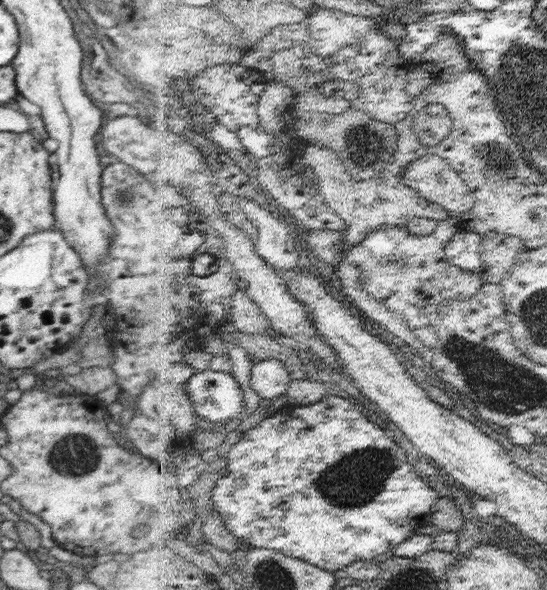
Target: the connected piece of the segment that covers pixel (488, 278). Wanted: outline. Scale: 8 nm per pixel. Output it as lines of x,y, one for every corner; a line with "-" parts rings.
494,232
484,236
485,268
484,283
502,283
507,277
509,269
521,260
521,257
529,249
525,242
514,235

